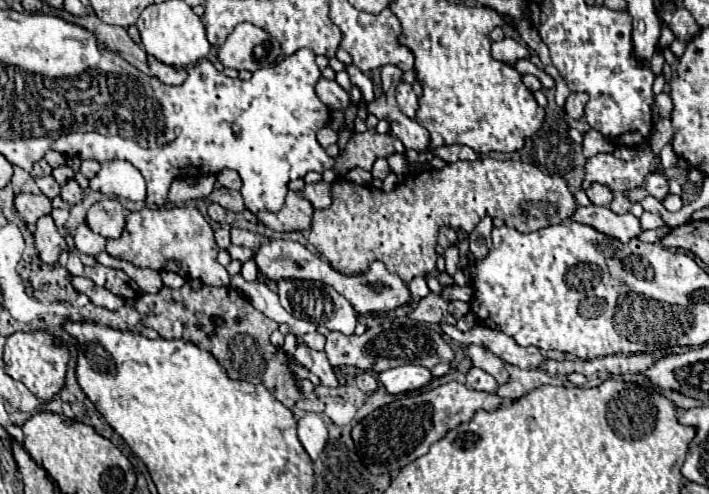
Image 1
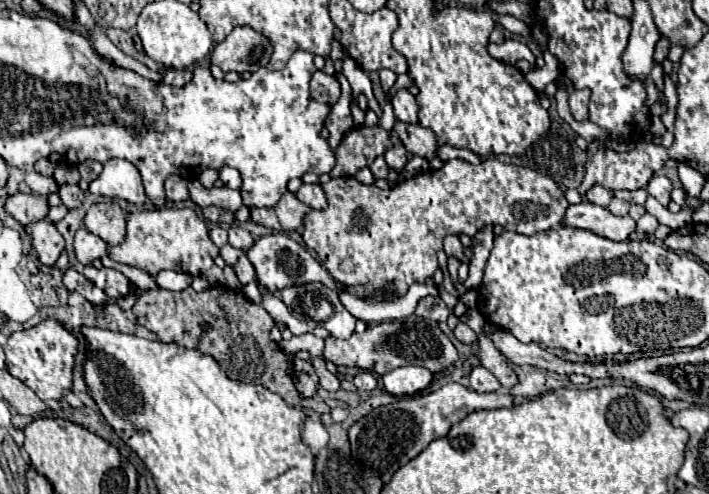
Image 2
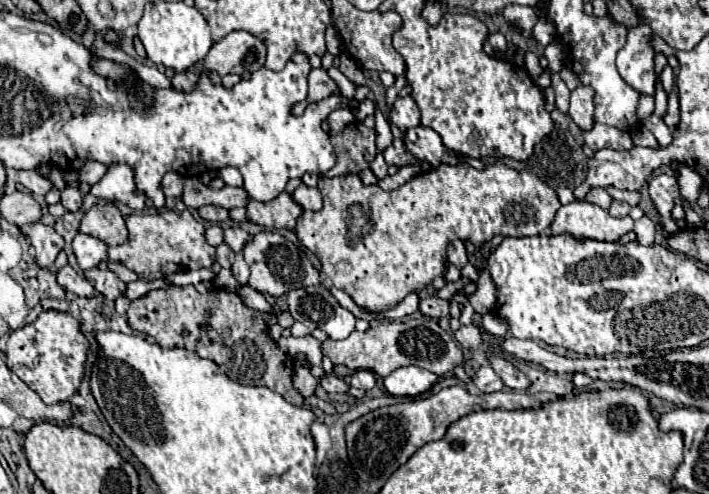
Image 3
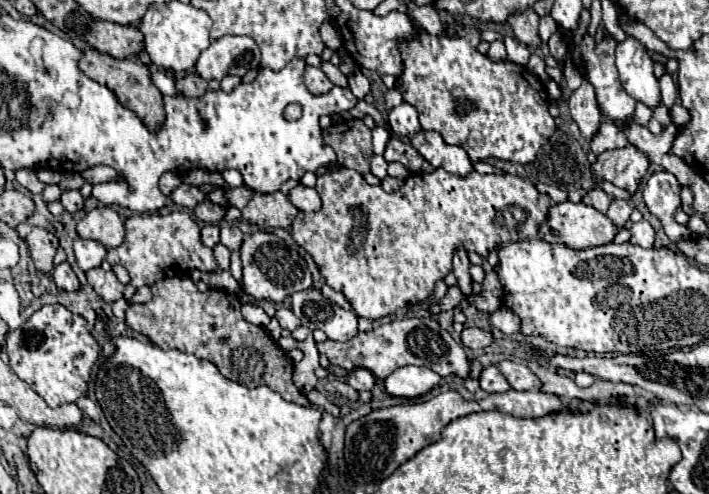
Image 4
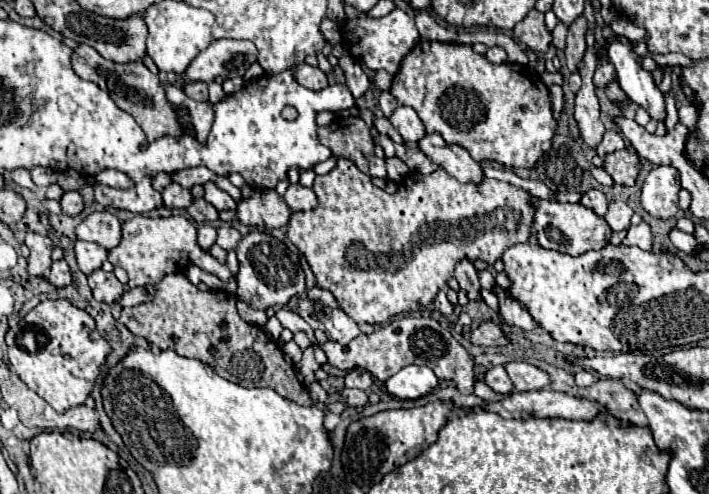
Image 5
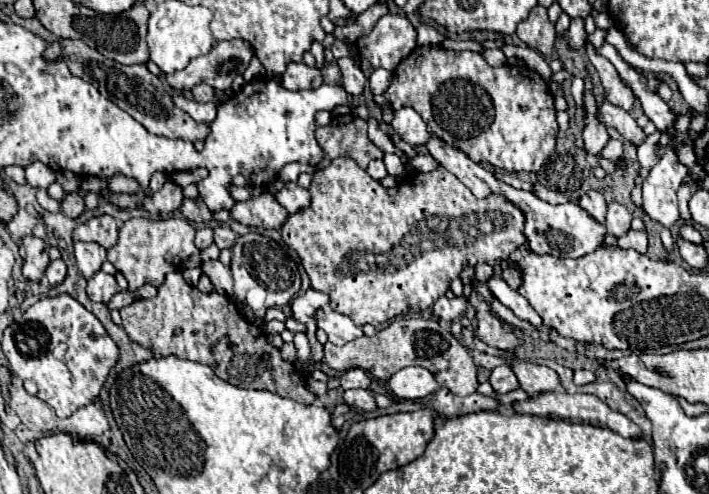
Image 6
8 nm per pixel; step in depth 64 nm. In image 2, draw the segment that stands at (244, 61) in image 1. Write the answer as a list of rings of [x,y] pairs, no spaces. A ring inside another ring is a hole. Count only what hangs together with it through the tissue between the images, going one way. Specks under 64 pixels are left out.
[[[238,26],[226,36],[224,42],[216,44],[212,64],[218,64],[224,72],[256,72],[258,66],[268,66],[272,52],[274,48],[264,34],[252,30],[250,26]]]

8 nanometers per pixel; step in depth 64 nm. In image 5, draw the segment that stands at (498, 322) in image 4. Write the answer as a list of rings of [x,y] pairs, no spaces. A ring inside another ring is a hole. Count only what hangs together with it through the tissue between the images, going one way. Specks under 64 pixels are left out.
[[[500,290],[500,292],[498,292],[498,300],[500,300],[500,304],[502,304],[502,308],[498,310],[498,316],[502,318],[502,322],[504,322],[506,326],[520,328],[520,330],[526,330],[526,332],[536,330],[536,322],[534,322],[532,316],[526,312],[526,308],[524,308],[520,302],[512,300],[512,298],[506,294],[506,290]]]

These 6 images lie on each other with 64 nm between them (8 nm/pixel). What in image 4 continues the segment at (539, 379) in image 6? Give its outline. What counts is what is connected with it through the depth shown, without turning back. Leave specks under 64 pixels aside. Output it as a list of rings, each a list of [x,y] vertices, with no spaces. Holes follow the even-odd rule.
[[[502,360],[496,366],[508,380],[510,388],[514,388],[514,390],[538,390],[540,388],[540,380],[524,364]]]

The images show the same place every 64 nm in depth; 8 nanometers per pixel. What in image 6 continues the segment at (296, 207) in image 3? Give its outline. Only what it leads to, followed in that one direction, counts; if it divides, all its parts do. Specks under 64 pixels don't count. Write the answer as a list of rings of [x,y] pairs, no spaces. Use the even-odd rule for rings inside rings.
[[[264,192],[246,202],[236,202],[230,214],[244,226],[264,226],[280,230],[288,218],[286,208],[276,200],[272,192]]]

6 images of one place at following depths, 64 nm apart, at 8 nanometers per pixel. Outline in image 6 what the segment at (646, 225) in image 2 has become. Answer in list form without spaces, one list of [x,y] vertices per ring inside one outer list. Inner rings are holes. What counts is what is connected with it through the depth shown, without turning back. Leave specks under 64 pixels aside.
[[[628,230],[624,236],[618,238],[618,246],[620,248],[634,248],[634,250],[646,254],[648,234],[646,234],[646,230]]]

